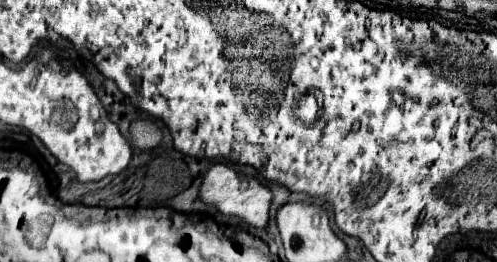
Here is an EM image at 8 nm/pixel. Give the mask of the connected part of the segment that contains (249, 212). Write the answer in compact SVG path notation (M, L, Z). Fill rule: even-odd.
M214 165L212 169L208 169L208 173L204 175L202 181L202 189L200 189L200 199L204 203L214 205L222 215L226 217L240 217L244 223L248 223L254 229L266 231L268 229L268 217L270 217L270 189L264 187L262 183L258 183L252 177L240 175L232 169L228 169L226 165Z

